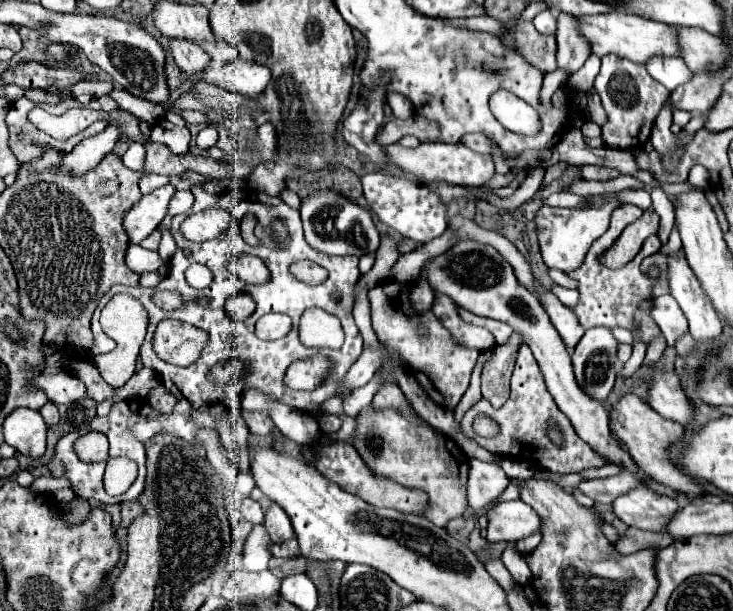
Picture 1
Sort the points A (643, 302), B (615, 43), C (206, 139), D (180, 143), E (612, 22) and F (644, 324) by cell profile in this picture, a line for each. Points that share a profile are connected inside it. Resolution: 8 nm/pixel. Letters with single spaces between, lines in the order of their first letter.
A F
B E
C
D

